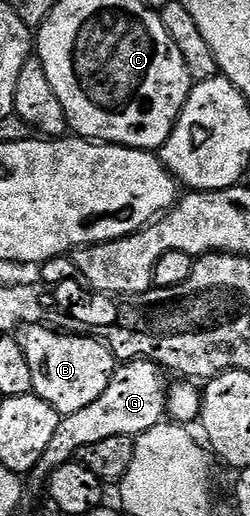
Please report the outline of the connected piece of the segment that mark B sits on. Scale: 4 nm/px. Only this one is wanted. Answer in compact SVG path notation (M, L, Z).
M43 323L29 324L19 329L18 339L22 354L26 354L26 362L30 362L33 393L50 402L50 406L54 406L61 416L69 416L82 410L82 406L94 402L94 398L106 390L110 378L116 372L118 361L104 341L93 340L87 334L69 334L56 330Z

